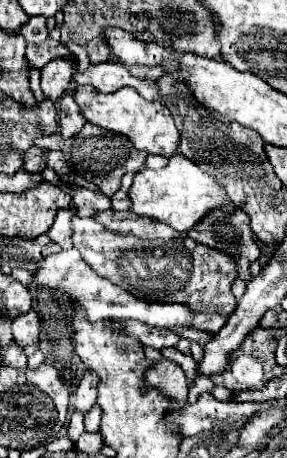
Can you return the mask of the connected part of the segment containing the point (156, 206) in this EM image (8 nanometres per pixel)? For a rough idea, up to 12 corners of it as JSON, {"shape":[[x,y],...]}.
{"shape":[[185,155],[141,171],[137,215],[177,231],[213,209],[233,213],[223,185]]}

